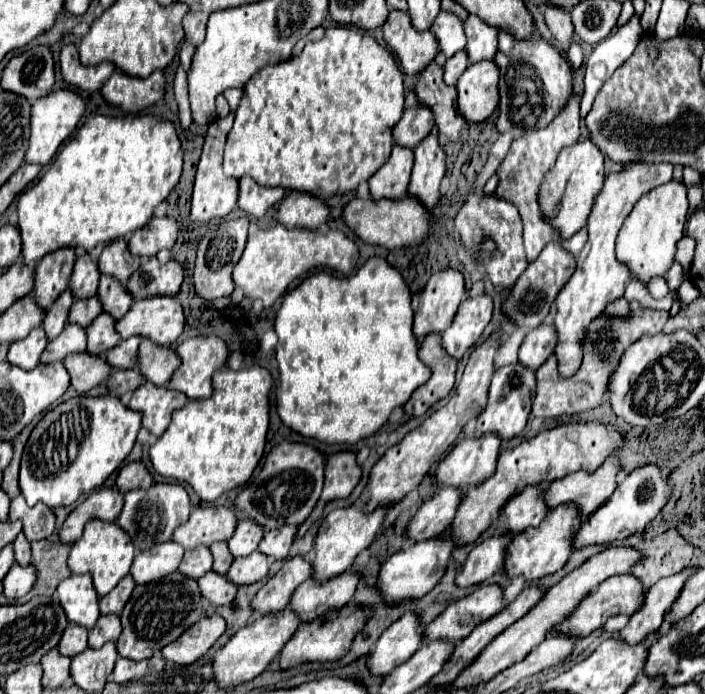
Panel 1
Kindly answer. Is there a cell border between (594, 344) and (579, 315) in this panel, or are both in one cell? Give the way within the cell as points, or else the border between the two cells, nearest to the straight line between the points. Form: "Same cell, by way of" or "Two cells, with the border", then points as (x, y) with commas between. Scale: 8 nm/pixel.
Two cells, with the border (553, 355), (556, 355), (558, 361), (560, 378), (571, 378), (580, 369), (583, 362), (583, 343), (589, 325), (596, 321), (596, 318), (606, 313)

